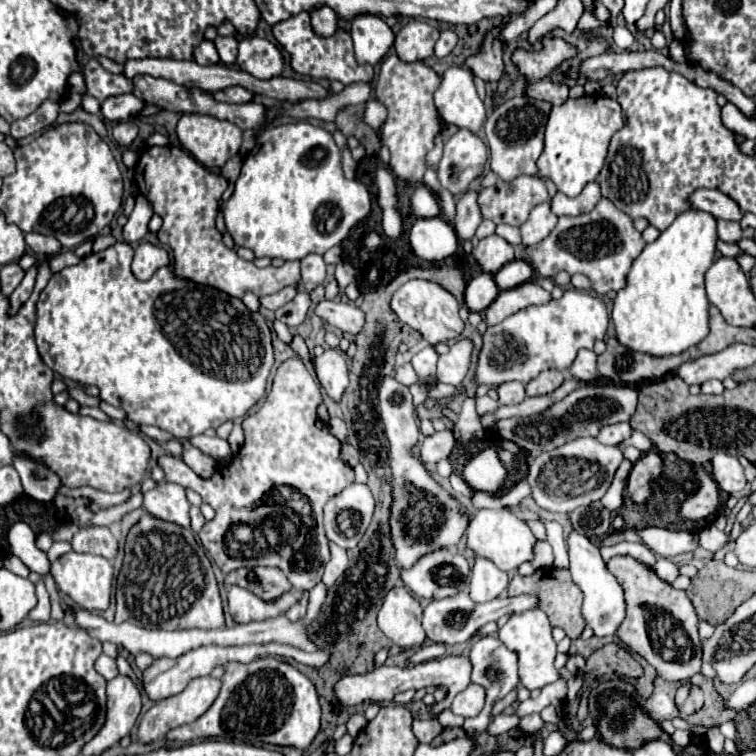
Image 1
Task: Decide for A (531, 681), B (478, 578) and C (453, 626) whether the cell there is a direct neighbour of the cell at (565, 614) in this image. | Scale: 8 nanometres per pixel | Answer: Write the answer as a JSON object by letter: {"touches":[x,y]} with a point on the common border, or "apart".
{"A":{"touches":[546,615]},"B":{"touches":[508,583]},"C":{"touches":[526,593]}}

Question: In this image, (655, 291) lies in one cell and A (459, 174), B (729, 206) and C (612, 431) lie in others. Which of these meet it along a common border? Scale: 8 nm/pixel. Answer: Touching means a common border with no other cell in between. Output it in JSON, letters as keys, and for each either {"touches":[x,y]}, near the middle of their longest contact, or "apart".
{"A":"apart","B":{"touches":[706,212]},"C":"apart"}

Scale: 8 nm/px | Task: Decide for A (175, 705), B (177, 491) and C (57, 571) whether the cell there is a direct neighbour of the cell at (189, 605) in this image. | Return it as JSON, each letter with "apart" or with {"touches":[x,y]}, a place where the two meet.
{"A":"apart","B":{"touches":[166,520]},"C":{"touches":[113,585]}}

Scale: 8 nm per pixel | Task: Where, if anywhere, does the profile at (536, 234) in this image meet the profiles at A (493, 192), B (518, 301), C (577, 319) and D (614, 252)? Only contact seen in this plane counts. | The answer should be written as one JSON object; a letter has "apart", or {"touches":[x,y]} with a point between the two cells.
{"A":{"touches":[531,210]},"B":"apart","C":"apart","D":{"touches":[546,237]}}

